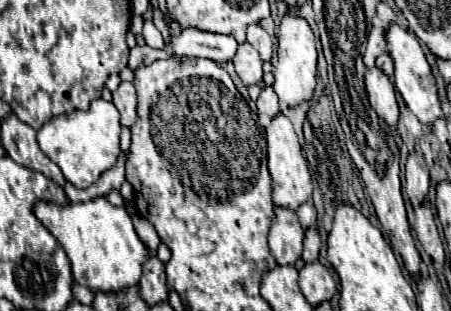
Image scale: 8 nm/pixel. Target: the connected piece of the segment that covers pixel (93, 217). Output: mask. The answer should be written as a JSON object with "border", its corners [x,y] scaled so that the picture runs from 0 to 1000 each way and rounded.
{"border":[[[213,630],[177,656],[84,643],[71,682],[146,804],[164,900],[195,920],[204,939],[248,939],[297,920],[310,900],[315,849],[328,830],[328,797],[306,772],[279,669],[257,669],[231,630]]]}

